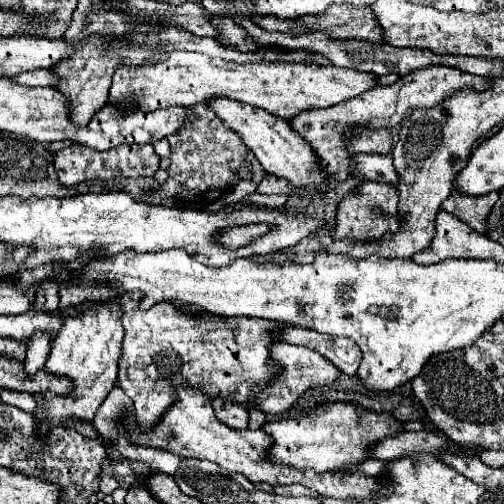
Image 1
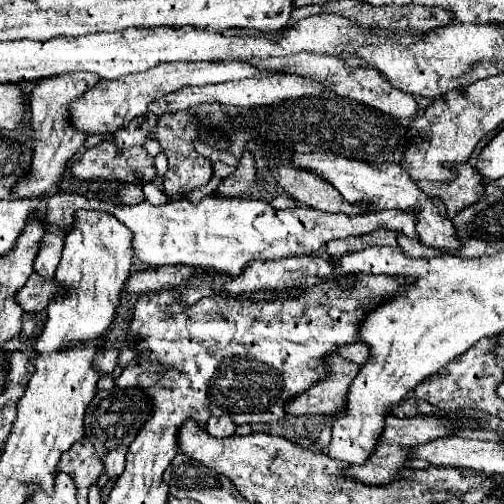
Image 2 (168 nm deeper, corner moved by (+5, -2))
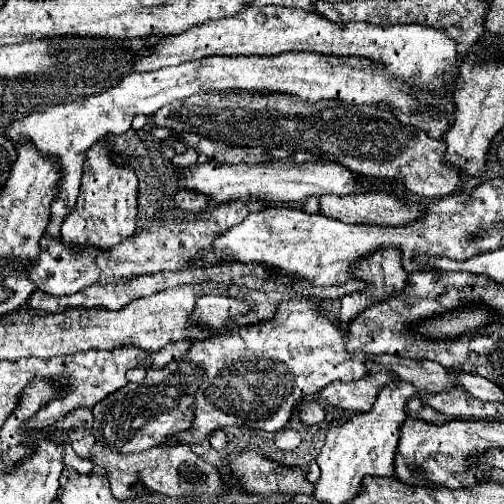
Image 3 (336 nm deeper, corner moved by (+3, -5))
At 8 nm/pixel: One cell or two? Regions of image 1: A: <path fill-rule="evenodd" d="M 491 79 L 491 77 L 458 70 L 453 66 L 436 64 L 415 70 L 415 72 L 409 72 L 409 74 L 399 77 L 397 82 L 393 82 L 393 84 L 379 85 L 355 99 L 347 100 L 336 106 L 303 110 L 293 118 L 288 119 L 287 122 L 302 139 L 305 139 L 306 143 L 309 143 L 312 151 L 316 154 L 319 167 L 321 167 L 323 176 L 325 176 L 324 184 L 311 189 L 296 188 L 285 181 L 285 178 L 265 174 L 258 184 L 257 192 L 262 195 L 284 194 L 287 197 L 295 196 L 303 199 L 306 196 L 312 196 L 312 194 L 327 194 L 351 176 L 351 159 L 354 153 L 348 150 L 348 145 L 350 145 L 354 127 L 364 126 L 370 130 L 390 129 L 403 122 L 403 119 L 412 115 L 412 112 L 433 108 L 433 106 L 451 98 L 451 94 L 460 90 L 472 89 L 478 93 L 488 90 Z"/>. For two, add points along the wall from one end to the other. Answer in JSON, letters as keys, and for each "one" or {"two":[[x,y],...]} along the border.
{"A":"one"}

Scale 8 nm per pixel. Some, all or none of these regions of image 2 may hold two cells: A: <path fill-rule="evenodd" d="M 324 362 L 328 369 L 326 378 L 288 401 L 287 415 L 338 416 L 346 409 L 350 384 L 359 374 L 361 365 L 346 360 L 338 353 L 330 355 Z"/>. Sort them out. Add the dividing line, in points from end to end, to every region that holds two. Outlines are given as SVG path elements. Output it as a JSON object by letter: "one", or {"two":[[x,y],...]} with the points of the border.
{"A":"one"}

